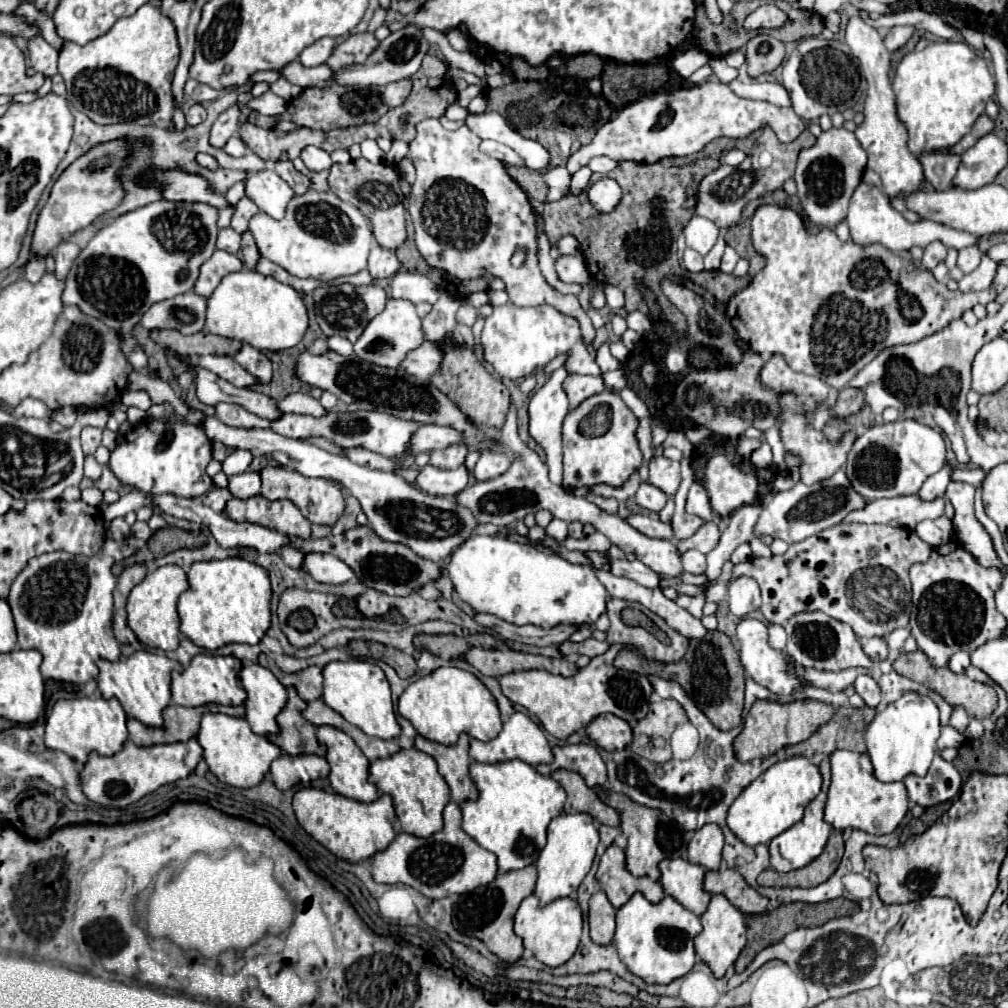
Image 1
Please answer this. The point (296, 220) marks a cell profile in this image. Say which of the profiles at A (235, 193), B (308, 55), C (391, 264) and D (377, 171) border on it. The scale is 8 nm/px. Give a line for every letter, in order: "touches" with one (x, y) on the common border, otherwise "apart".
A: apart
B: apart
C: touches (368, 254)
D: touches (358, 209)

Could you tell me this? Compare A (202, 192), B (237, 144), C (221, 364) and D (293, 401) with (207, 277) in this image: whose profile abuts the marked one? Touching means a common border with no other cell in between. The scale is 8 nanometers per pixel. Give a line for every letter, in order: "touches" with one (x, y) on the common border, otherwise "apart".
A: apart
B: apart
C: apart
D: apart

